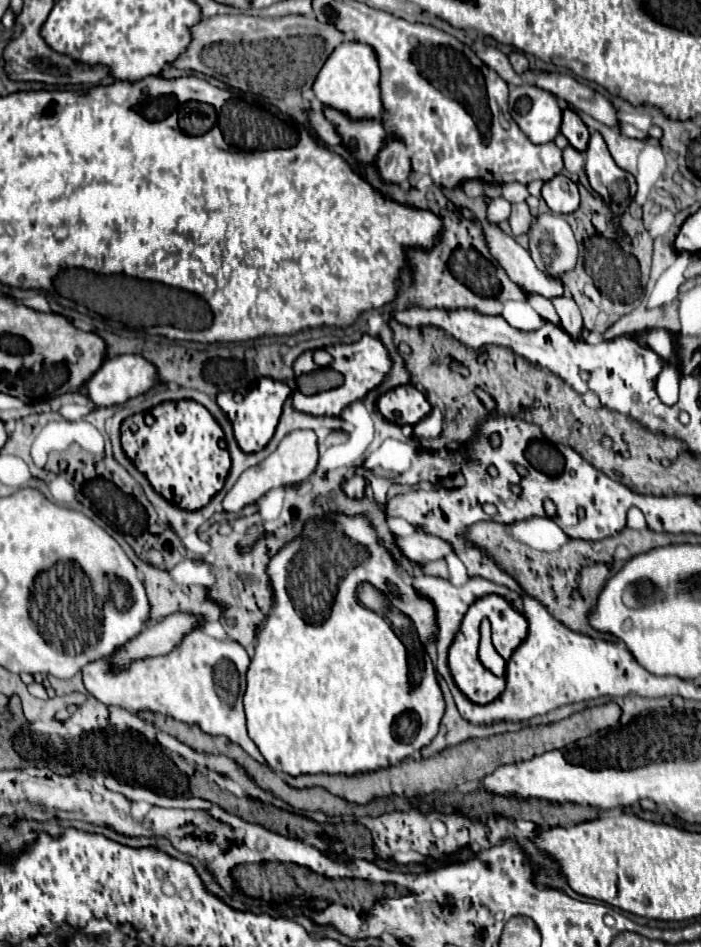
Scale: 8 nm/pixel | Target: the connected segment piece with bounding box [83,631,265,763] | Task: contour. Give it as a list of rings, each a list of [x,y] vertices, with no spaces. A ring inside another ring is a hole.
[[[193,631],[183,639],[175,651],[159,657],[131,661],[125,669],[113,669],[111,661],[97,659],[83,667],[85,689],[105,705],[117,705],[127,711],[149,709],[153,713],[169,715],[187,725],[197,725],[207,735],[223,735],[237,743],[255,761],[263,763],[259,749],[247,735],[243,693],[245,673],[249,667],[247,651],[233,639],[213,639],[203,631]]]

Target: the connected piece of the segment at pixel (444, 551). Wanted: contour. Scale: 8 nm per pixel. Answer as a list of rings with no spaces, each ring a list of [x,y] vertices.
[[[427,533],[395,537],[395,545],[399,547],[403,557],[407,557],[409,561],[413,561],[417,565],[423,565],[425,561],[433,561],[433,559],[443,559],[453,551],[453,547],[447,541],[443,541],[435,535],[427,535]]]

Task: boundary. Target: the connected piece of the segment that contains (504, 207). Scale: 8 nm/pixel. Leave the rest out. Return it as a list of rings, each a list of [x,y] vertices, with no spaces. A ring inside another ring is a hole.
[[[497,197],[497,199],[493,199],[493,201],[487,205],[485,223],[487,223],[487,225],[499,225],[499,223],[507,221],[509,215],[511,215],[511,205],[509,205],[509,201],[505,201],[503,197]]]

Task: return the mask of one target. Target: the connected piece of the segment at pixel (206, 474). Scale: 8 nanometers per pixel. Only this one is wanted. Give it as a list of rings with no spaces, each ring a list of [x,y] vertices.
[[[187,399],[159,403],[149,413],[155,419],[153,425],[145,423],[145,413],[137,413],[123,421],[121,445],[123,445],[125,455],[149,479],[151,487],[159,495],[163,495],[169,503],[173,503],[185,511],[197,511],[197,509],[205,507],[211,501],[211,497],[221,491],[223,481],[231,467],[227,449],[219,445],[223,441],[223,431],[219,427],[219,423],[213,419],[213,415],[203,405],[199,405],[197,401],[187,401]]]

